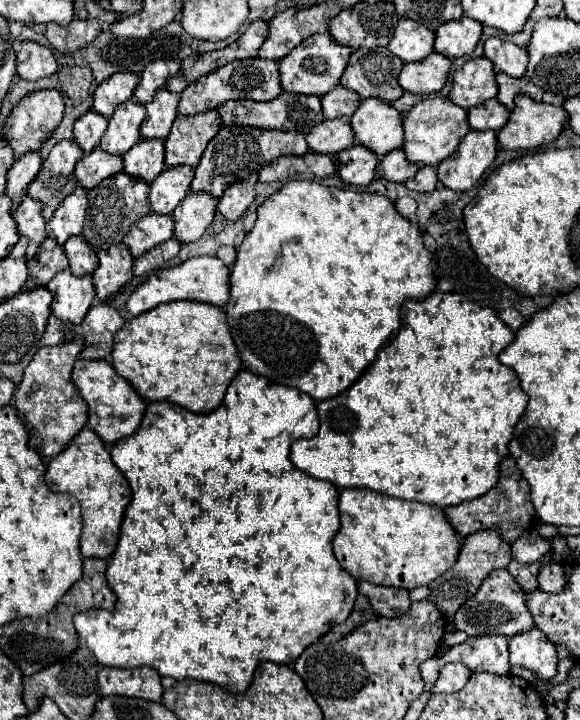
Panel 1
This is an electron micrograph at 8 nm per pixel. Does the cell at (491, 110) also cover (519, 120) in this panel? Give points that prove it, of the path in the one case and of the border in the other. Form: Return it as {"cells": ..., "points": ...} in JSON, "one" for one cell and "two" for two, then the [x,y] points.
{"cells":"two","points":[[496,133],[509,121],[510,111]]}

